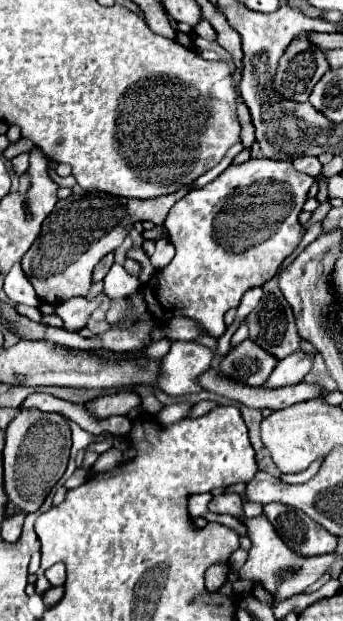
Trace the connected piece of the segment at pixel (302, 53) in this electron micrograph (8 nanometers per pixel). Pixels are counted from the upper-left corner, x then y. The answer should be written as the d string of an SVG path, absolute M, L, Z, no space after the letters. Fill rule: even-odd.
M299 34L299 38L295 38L279 58L275 92L283 94L287 100L307 102L313 86L327 70L325 50L311 46L311 42L307 42L307 34Z

